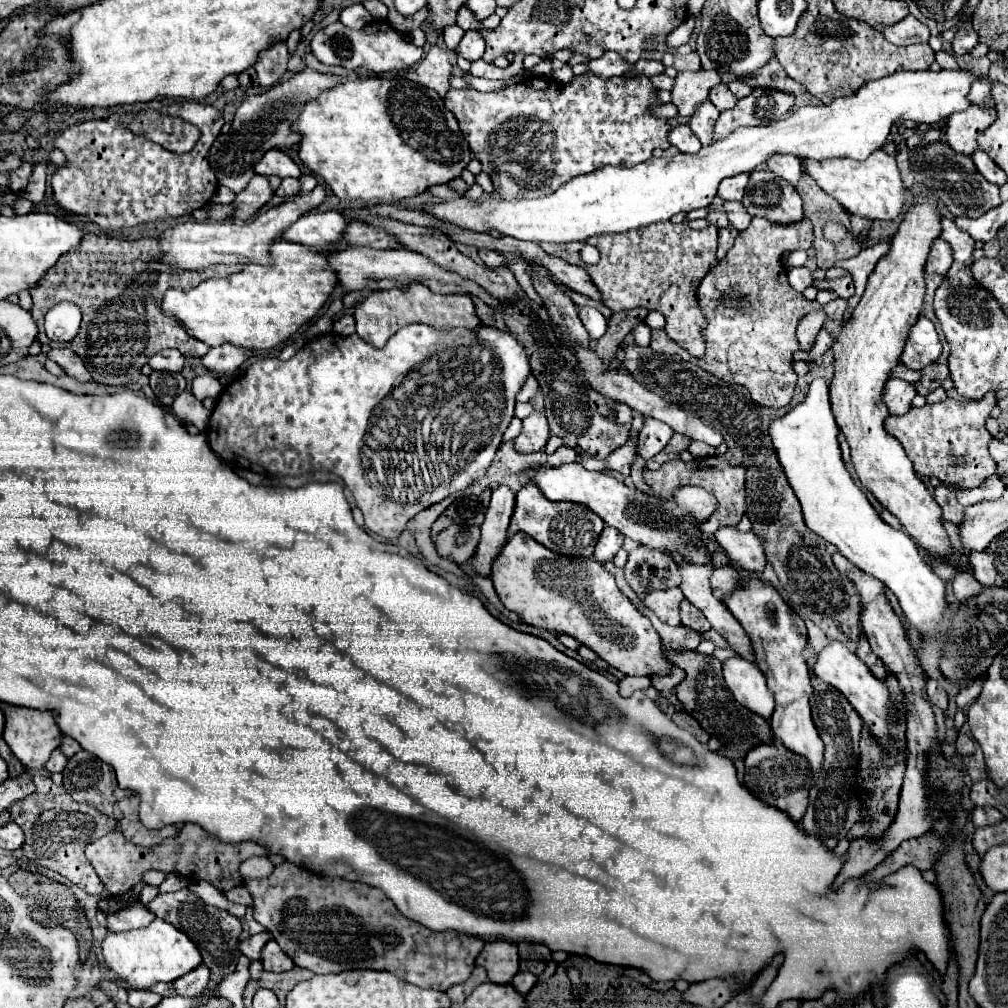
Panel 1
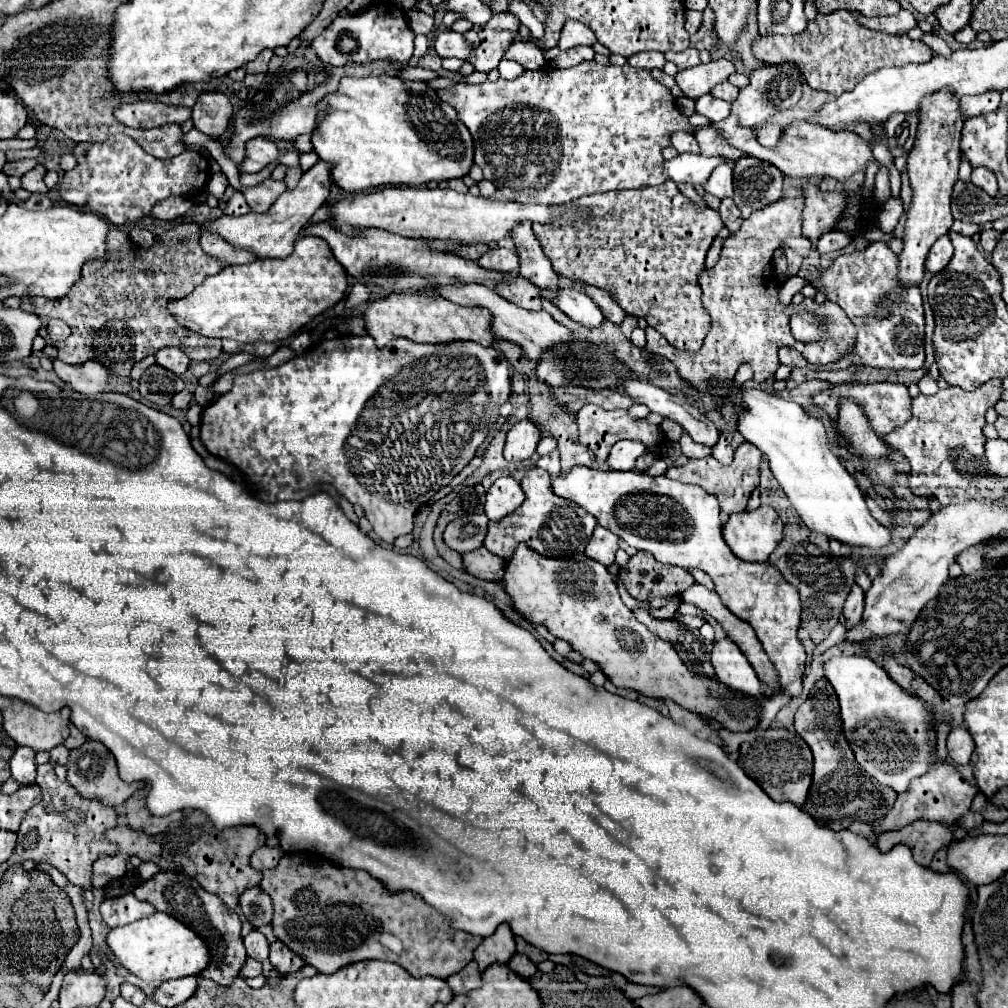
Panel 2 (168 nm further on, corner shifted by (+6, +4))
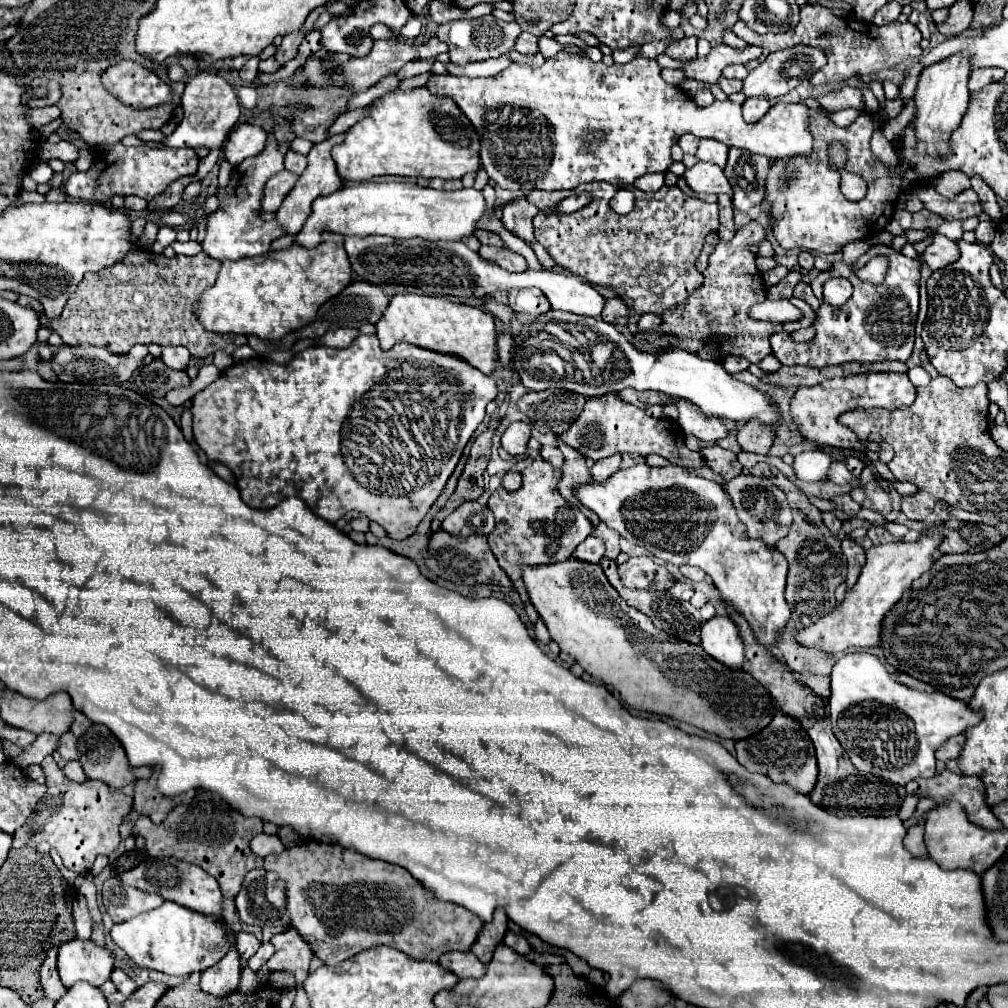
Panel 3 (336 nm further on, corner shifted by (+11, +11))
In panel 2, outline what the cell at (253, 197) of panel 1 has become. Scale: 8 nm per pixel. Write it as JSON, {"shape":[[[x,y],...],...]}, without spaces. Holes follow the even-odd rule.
{"shape":[[[265,180],[253,188],[245,188],[243,196],[247,198],[247,204],[251,208],[251,212],[267,212],[271,208],[271,204],[287,190],[285,182],[277,182],[277,180]]]}

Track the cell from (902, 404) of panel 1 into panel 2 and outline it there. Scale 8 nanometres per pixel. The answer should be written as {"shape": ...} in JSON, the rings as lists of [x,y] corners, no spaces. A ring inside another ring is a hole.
{"shape":[[[881,382],[881,384],[837,384],[829,390],[823,390],[823,392],[817,392],[813,394],[813,404],[817,408],[821,408],[835,424],[835,432],[837,432],[837,442],[839,446],[845,446],[849,452],[853,452],[853,448],[849,446],[849,442],[839,434],[837,430],[837,418],[839,418],[839,402],[841,398],[851,398],[855,402],[859,402],[859,406],[863,408],[867,420],[871,422],[871,428],[877,430],[877,436],[879,438],[885,438],[887,432],[891,432],[893,428],[897,426],[903,426],[903,422],[907,422],[911,418],[911,396],[909,396],[909,390],[905,384],[889,384],[889,382]]]}

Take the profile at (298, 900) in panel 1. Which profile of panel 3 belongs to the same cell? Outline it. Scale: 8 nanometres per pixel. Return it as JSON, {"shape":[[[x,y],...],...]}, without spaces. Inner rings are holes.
{"shape":[[[304,841],[300,845],[284,849],[280,855],[268,855],[264,859],[264,869],[274,871],[278,879],[284,881],[290,927],[306,939],[314,955],[324,965],[338,965],[344,959],[350,959],[352,955],[378,945],[394,947],[416,961],[436,963],[440,955],[448,951],[470,951],[482,929],[482,921],[468,909],[432,899],[432,893],[428,893],[406,869],[370,859],[350,849]]]}

